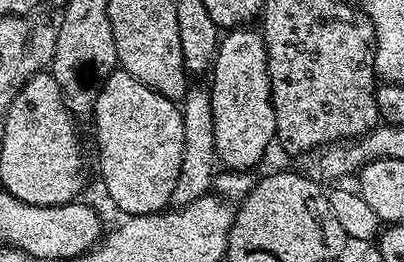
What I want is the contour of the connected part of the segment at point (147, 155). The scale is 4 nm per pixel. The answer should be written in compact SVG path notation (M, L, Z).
M116 71L107 76L99 88L95 100L95 141L99 144L99 173L103 176L103 185L111 196L111 201L123 212L123 215L157 213L171 205L173 187L181 171L183 154L183 114L174 101L157 95L145 83L133 79L133 75Z

